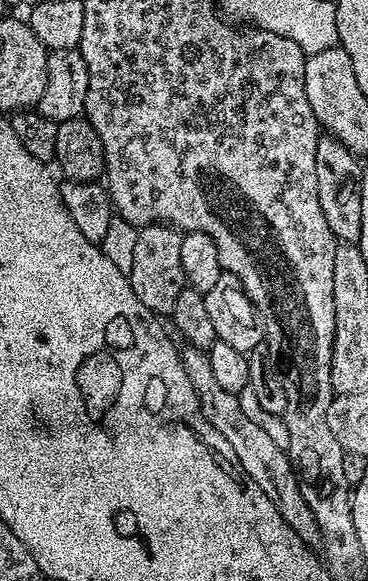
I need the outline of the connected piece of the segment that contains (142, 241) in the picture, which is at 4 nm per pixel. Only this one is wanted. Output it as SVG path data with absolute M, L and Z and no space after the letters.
M164 223L142 226L135 237L135 254L131 260L131 269L127 272L127 278L133 287L135 297L139 297L139 301L143 301L143 305L147 305L147 309L151 309L153 314L158 317L168 316L172 312L179 293L187 286L183 273L183 261L179 254L181 237L182 232L178 228Z

